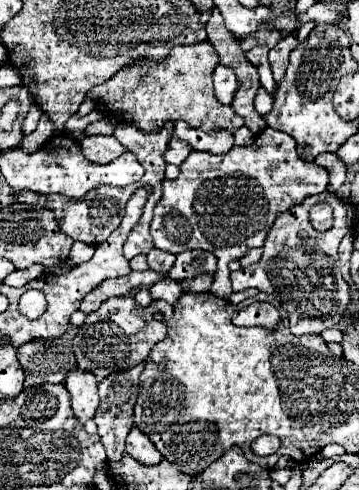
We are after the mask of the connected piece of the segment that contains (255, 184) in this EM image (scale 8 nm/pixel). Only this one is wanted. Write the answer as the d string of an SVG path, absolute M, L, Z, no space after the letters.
M267 127L255 139L257 141L253 145L233 147L225 155L209 155L209 153L193 151L189 159L185 159L185 163L181 165L179 177L175 181L163 183L163 199L155 207L155 217L151 223L151 237L157 249L169 251L175 255L185 249L205 249L217 257L219 267L215 271L211 293L225 299L233 293L229 283L229 267L227 267L229 261L241 259L253 247L261 247L277 215L301 203L305 197L315 195L317 191L325 191L329 183L327 169L315 163L307 163L297 155L293 137Z

